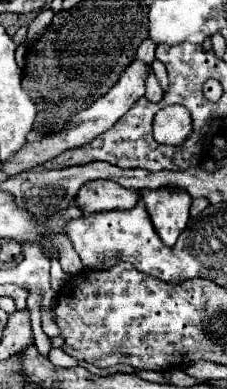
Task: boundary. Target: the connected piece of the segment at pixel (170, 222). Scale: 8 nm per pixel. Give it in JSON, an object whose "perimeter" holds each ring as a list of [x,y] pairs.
{"perimeter":[[[144,190],[142,200],[160,240],[166,246],[172,246],[188,224],[188,208],[192,198],[186,196],[186,192]]]}

